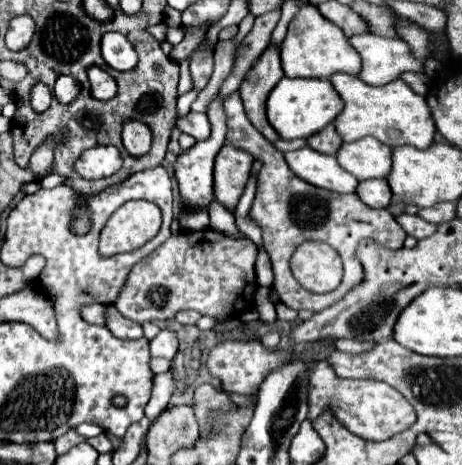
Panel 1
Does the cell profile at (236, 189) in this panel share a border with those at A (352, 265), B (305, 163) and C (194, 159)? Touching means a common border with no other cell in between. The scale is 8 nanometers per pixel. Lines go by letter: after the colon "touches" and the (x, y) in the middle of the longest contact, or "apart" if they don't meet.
A: touches (241, 148)
B: apart
C: touches (212, 171)

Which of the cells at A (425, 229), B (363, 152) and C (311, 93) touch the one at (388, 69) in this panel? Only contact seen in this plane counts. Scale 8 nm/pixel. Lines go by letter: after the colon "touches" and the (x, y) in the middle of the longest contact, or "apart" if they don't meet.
A: apart
B: apart
C: apart

